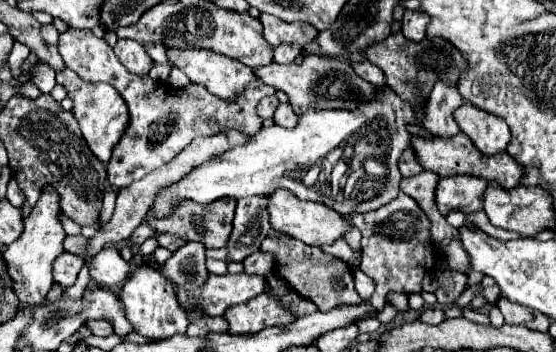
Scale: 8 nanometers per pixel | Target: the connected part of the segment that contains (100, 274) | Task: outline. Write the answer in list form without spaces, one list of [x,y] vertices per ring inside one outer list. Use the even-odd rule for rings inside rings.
[[[104,247],[104,251],[96,253],[90,259],[88,273],[96,283],[116,287],[124,283],[124,279],[130,275],[130,263],[120,257],[116,247]]]

